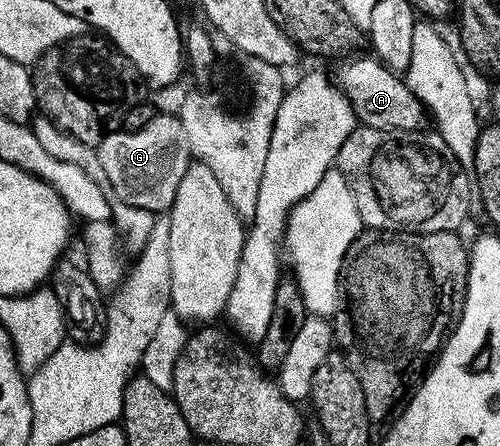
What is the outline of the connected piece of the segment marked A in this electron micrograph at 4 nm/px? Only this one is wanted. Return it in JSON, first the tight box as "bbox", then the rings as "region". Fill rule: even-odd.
{"bbox":[337,57,425,133],"region":[[[351,57],[348,58],[346,61],[340,62],[343,63],[339,67],[339,79],[337,75],[337,83],[338,86],[342,87],[343,91],[347,95],[347,100],[350,101],[350,103],[353,105],[353,109],[355,110],[355,118],[358,120],[362,126],[365,127],[372,127],[373,129],[381,129],[382,131],[388,132],[388,131],[402,131],[404,133],[414,133],[420,128],[424,126],[423,123],[423,115],[425,119],[425,108],[423,106],[423,103],[421,100],[419,100],[418,97],[415,96],[415,94],[407,88],[406,82],[396,72],[390,71],[388,67],[383,66],[382,63],[379,62],[378,58],[370,57],[371,59],[355,59],[359,57]]]}

